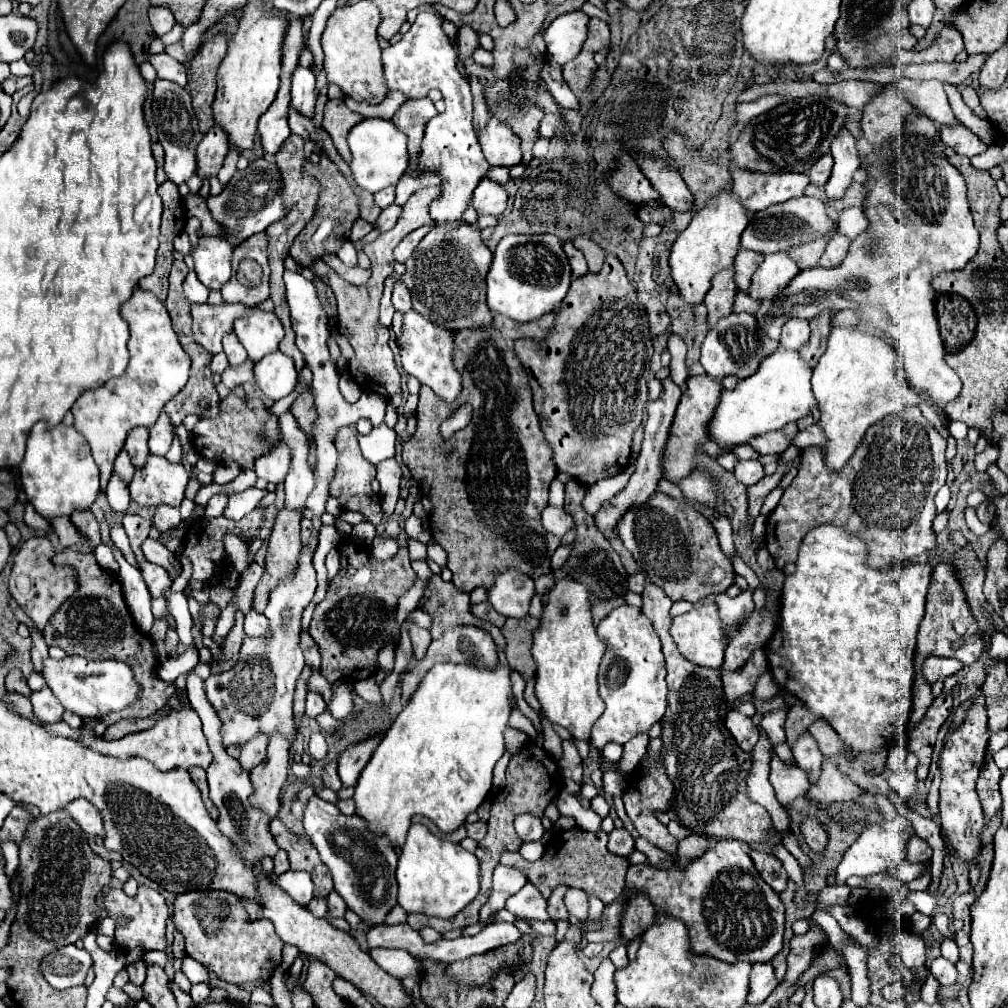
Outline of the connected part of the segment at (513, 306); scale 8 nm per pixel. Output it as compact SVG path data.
M507 235L493 253L493 265L487 275L487 305L491 311L519 323L533 321L559 307L571 281L563 243L555 235Z

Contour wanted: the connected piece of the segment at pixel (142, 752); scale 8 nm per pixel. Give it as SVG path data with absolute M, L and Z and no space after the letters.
M193 707L173 711L165 719L159 719L151 729L127 735L127 737L117 739L117 741L97 739L95 733L87 725L81 725L81 727L83 727L83 733L81 733L81 737L77 737L77 743L85 745L85 747L89 747L89 749L93 749L93 751L97 751L101 755L111 755L115 759L143 757L143 759L151 761L161 771L171 771L171 769L177 769L177 767L189 769L193 765L207 769L209 763L211 763L211 759L213 759L211 749L207 745L203 729L201 729L201 719L199 719L199 715L195 713Z

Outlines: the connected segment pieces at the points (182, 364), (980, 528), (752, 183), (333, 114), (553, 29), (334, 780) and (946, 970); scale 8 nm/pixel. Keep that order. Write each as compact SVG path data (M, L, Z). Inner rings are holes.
M135 289L131 299L123 303L121 317L131 329L131 361L127 371L121 377L109 379L101 389L85 391L71 407L75 429L89 443L91 455L99 467L101 493L105 493L105 487L113 473L115 457L123 449L127 433L135 427L153 427L165 403L173 399L181 387L185 387L191 369L191 359L177 341L169 313L153 293Z
M966 507L965 520L969 529L978 537L983 536L990 529L990 526L988 524L983 524L980 522L976 515L976 511L973 508Z
M733 165L731 173L735 195L739 197L741 205L753 213L801 197L805 187L811 183L809 175L805 173L749 173L735 169Z
M329 101L325 105L325 115L323 115L323 129L331 135L339 155L349 163L351 161L351 151L347 145L347 133L351 131L353 125L357 125L363 117L349 111L341 101Z
M571 11L555 19L545 31L549 61L559 65L575 59L587 39L589 15L583 11Z
M335 761L325 765L325 769L323 769L323 785L333 789L333 791L339 791L343 787L343 783L341 783L341 779L337 775L337 763Z
M937 957L937 959L933 961L933 965L931 965L929 971L937 977L937 981L939 981L941 985L953 985L953 983L957 981L957 969L955 969L955 965L949 963L949 961L943 959L943 957Z

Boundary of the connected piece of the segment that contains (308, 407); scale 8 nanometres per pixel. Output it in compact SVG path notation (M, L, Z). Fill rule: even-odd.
M309 385L301 393L301 397L293 403L291 411L293 411L297 423L301 425L301 429L311 435L311 427L313 427L313 421L315 421L315 411L313 411L313 395L311 395L311 387Z

